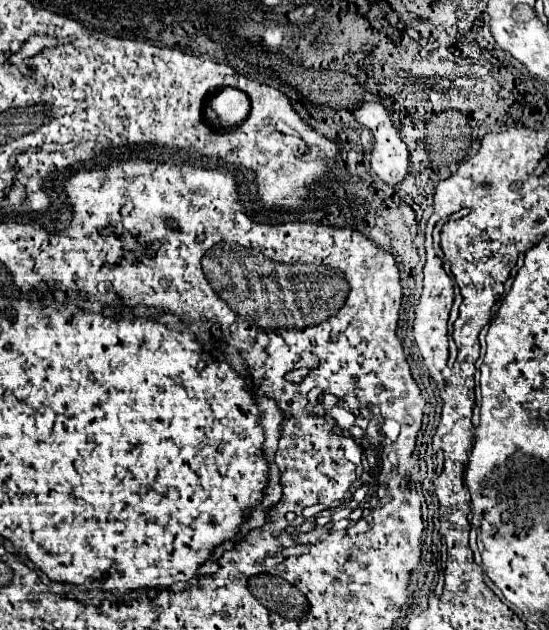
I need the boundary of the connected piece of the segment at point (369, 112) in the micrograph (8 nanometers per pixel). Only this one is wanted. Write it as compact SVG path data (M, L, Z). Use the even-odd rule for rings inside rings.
M367 101L355 109L355 121L369 127L375 145L371 149L371 169L389 185L397 185L409 171L409 151L393 127L387 109L377 101Z

